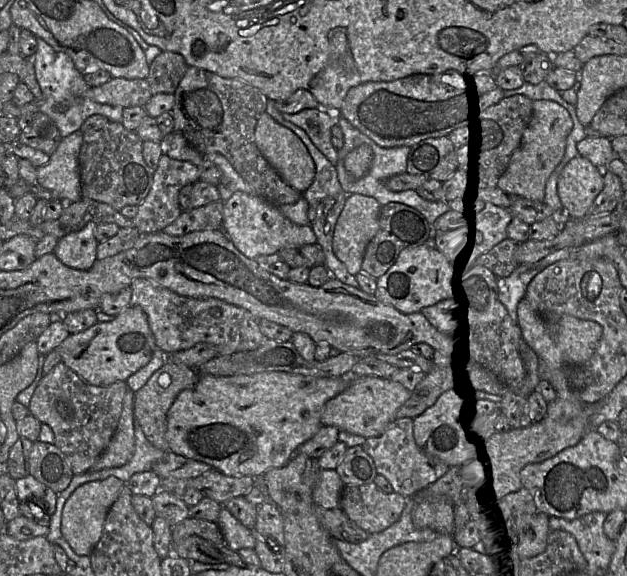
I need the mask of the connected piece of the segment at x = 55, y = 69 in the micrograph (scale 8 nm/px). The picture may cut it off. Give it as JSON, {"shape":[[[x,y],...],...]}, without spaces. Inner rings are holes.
{"shape":[[[37,37],[37,51],[32,57],[32,62],[36,80],[42,91],[42,98],[35,100],[35,102],[39,111],[45,113],[54,121],[62,138],[79,130],[84,121],[94,114],[103,115],[109,122],[121,122],[124,108],[98,103],[85,97],[87,90],[92,87],[89,87],[83,74],[76,69],[67,54],[55,51],[43,39]],[[58,105],[63,105],[65,111],[60,112]]]}

